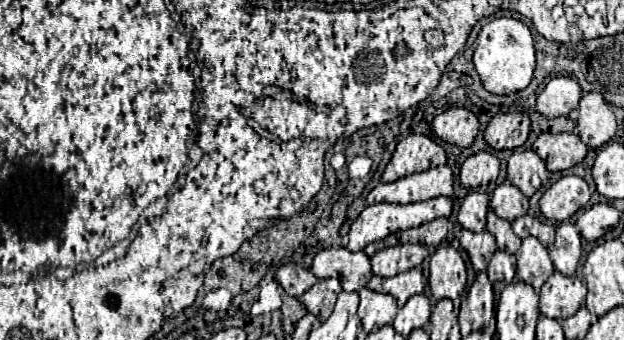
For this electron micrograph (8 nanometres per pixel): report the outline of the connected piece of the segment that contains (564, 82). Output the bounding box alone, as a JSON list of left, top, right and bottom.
[536,76,582,118]

